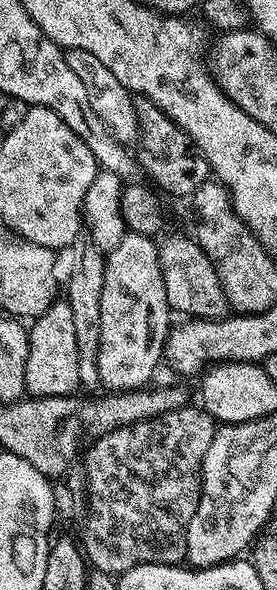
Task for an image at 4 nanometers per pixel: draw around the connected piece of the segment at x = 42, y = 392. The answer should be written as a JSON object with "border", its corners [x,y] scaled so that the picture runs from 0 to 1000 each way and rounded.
{"border":[[[231,507],[195,508],[170,527],[116,539],[101,553],[105,593],[97,595],[97,629],[90,631],[90,663],[112,673],[245,673],[292,659],[285,649],[285,588],[271,583],[271,547],[256,541],[256,520]]]}

